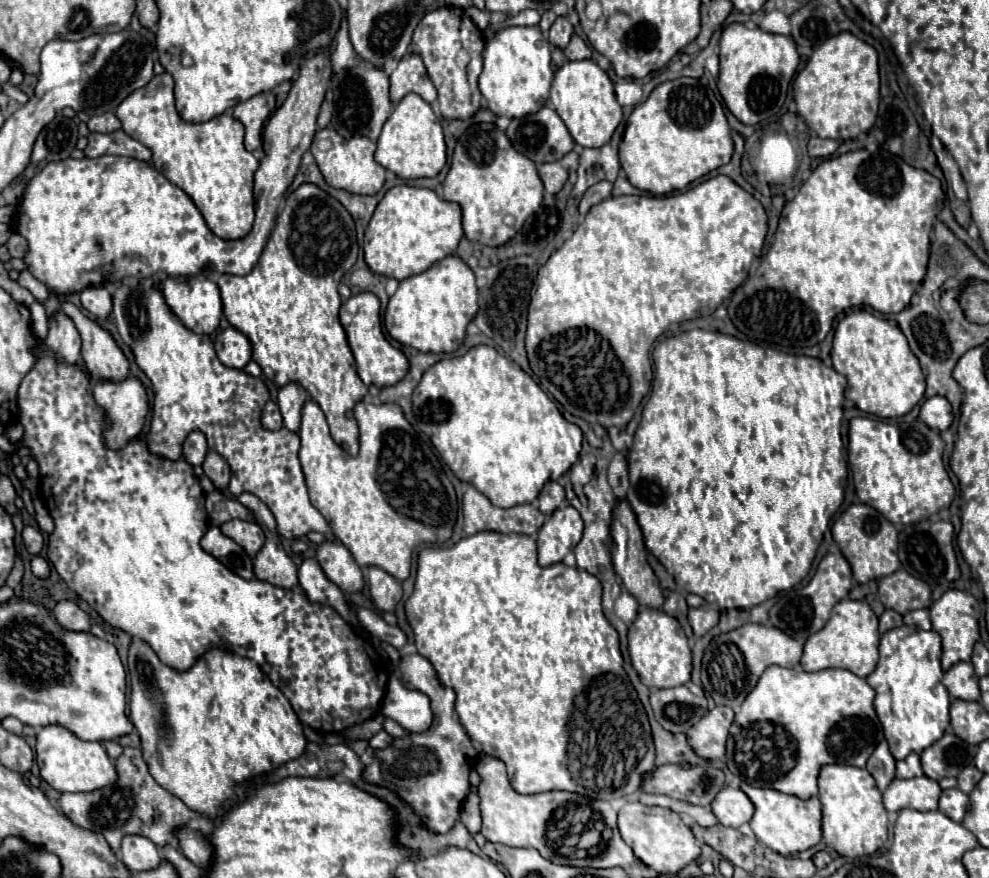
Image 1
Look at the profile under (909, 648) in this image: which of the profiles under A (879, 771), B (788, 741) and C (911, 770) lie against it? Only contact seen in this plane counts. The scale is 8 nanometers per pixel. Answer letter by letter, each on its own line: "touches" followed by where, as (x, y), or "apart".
A: touches (889, 749)
B: touches (874, 707)
C: touches (908, 755)

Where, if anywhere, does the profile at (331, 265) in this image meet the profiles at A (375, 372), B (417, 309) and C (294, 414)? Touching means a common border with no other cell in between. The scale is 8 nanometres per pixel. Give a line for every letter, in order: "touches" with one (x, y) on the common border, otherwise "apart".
A: touches (350, 347)
B: apart
C: touches (300, 385)

